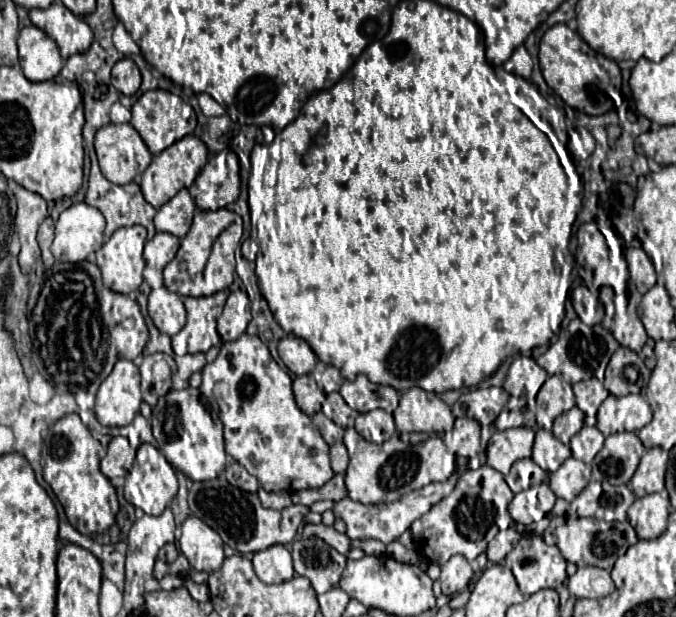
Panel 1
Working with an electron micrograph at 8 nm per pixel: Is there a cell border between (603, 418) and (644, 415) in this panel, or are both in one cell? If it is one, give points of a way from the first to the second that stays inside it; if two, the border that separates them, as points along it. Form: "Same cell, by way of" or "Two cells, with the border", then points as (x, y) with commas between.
Same cell, by way of (619, 421), (634, 401)

